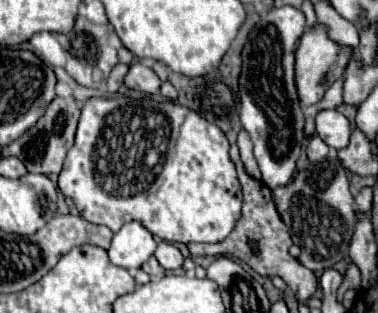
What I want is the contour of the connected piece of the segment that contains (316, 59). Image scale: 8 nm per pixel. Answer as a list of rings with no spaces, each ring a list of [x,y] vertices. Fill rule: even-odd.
[[[316,25],[310,31],[306,31],[300,39],[300,45],[296,49],[296,89],[298,89],[298,97],[300,97],[300,105],[308,107],[314,105],[322,99],[324,91],[342,77],[344,67],[348,65],[350,59],[350,49],[338,47],[336,43],[332,43],[326,37],[326,29]]]

